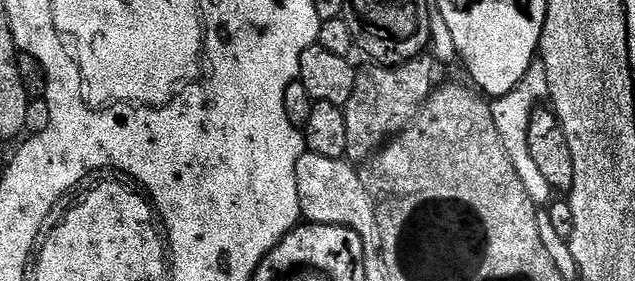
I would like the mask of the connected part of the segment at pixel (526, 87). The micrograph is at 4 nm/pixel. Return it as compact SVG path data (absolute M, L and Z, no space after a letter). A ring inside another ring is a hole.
M533 62L530 70L526 70L522 82L518 82L518 86L510 90L510 94L497 96L491 101L494 126L498 126L498 138L502 138L502 146L506 146L506 154L510 154L510 162L514 162L514 170L518 170L518 178L522 178L522 186L526 186L526 194L530 194L530 198L538 206L547 205L553 199L554 191L550 183L542 178L537 163L530 158L527 131L530 130L531 116L547 100L546 66Z

